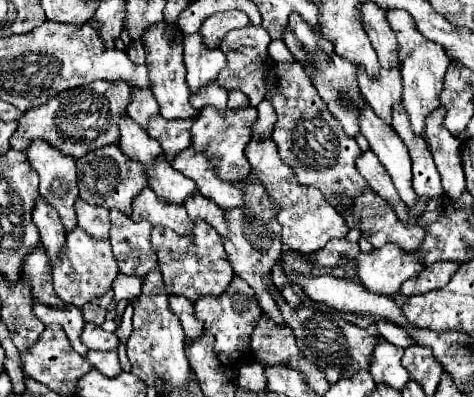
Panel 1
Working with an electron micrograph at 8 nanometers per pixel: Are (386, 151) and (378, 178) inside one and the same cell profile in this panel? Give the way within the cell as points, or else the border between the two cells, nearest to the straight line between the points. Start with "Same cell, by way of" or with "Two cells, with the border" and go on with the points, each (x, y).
Two cells, with the border (370, 149), (373, 149), (374, 155), (377, 155), (381, 164), (389, 173), (398, 195), (401, 197), (401, 200), (404, 200), (408, 209)

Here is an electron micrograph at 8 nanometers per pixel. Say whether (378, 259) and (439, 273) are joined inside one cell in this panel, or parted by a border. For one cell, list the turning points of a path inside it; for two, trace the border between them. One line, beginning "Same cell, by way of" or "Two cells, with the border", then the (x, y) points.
Two cells, with the border (400, 295), (401, 286), (405, 283), (405, 280), (422, 272), (426, 265)

